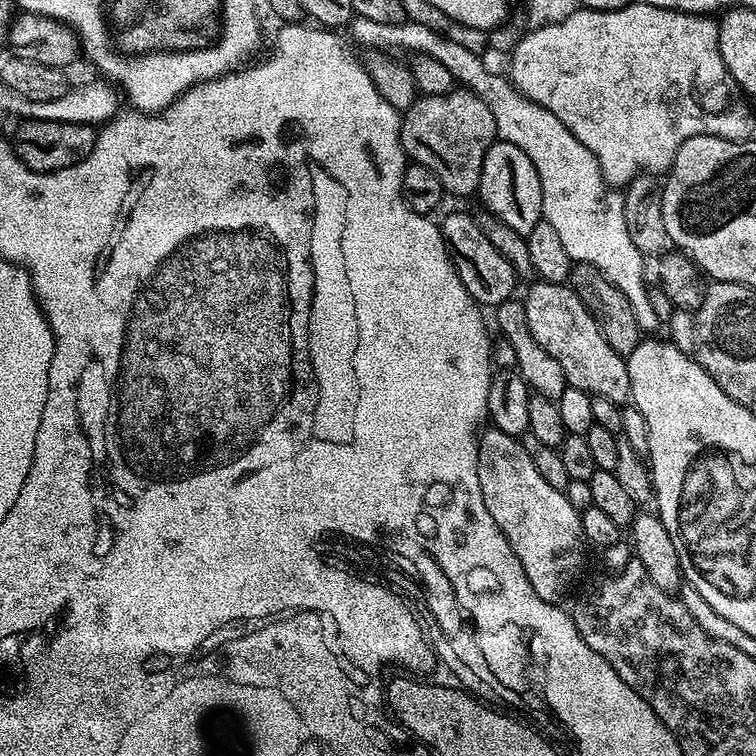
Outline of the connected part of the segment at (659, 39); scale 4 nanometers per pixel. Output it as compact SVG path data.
M629 2L625 8L619 8L613 12L596 12L592 8L584 8L570 15L565 21L554 21L540 27L533 27L530 32L516 44L512 52L512 74L510 81L525 98L532 100L550 110L551 114L561 120L598 158L600 169L605 179L613 186L627 186L641 171L647 170L652 174L663 173L671 168L682 142L686 142L695 136L717 136L723 140L746 140L753 135L752 112L748 109L749 97L745 96L734 82L730 70L726 70L726 62L722 62L722 54L718 46L719 23L711 15L697 14L694 12L675 12L658 6L650 6L646 2Z

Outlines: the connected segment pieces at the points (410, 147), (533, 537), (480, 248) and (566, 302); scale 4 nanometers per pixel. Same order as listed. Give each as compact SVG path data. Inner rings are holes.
M453 90L444 96L421 95L414 106L403 113L400 122L400 144L409 161L426 166L438 174L445 193L468 196L480 186L482 162L486 150L498 137L494 117L482 98L467 90Z
M491 426L485 427L478 436L478 478L486 510L490 510L490 518L494 518L506 542L510 542L510 550L518 554L518 562L522 562L522 570L526 570L526 578L530 578L534 594L551 604L560 602L564 591L571 586L572 579L584 564L586 541L578 508L564 497L563 491L554 489L542 478L533 460L533 453L526 451L517 437Z
M452 212L445 220L439 221L440 233L444 235L444 244L452 255L452 264L458 270L458 278L462 278L462 286L476 299L481 306L495 306L503 300L513 299L512 292L518 285L516 271L494 250L490 238L480 229L479 219L474 215L467 216L464 212Z
M567 283L531 285L528 296L523 297L526 306L526 320L530 322L530 334L534 334L553 358L558 358L562 374L566 374L569 388L577 388L589 396L610 398L610 402L627 405L632 398L628 362L610 347L590 310L578 298L578 294Z

